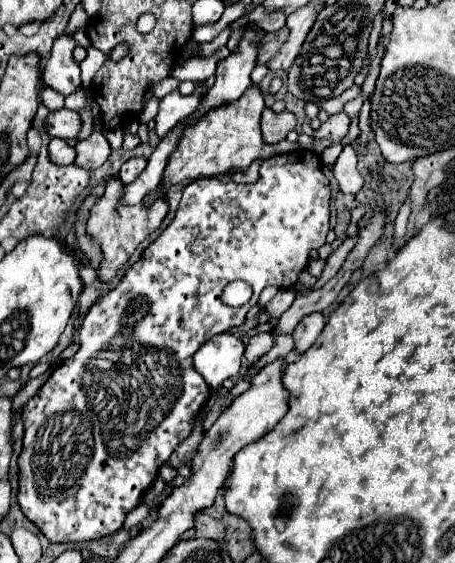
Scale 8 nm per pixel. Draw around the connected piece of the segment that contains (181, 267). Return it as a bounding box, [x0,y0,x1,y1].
[19,150,329,542]

